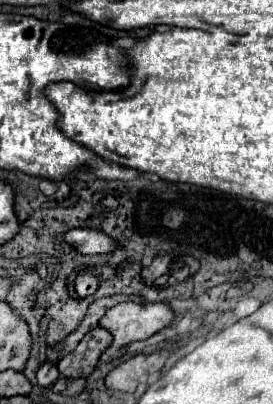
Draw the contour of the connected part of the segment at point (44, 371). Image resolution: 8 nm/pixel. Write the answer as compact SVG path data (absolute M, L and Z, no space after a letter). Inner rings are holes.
M46 362L46 364L42 364L42 368L38 370L36 378L38 378L38 384L40 384L40 386L50 388L50 386L60 378L60 372L58 372L58 368L56 368L54 364Z

